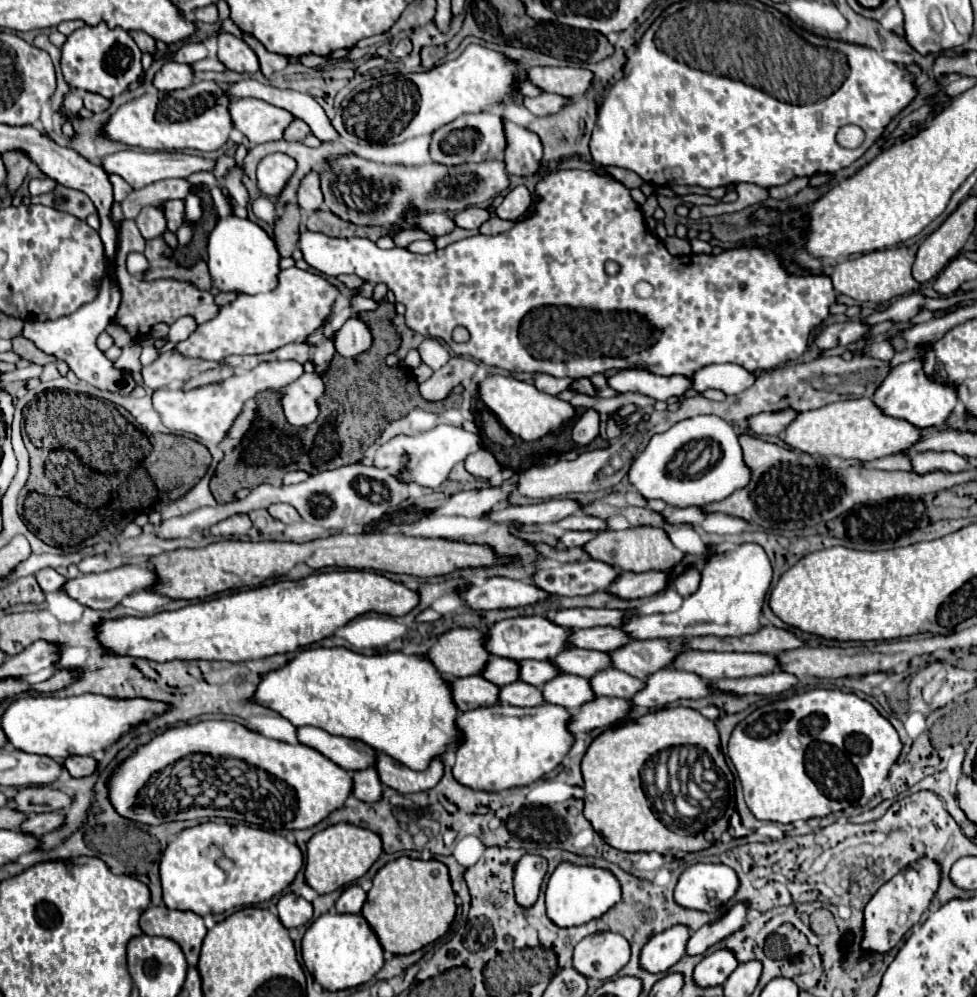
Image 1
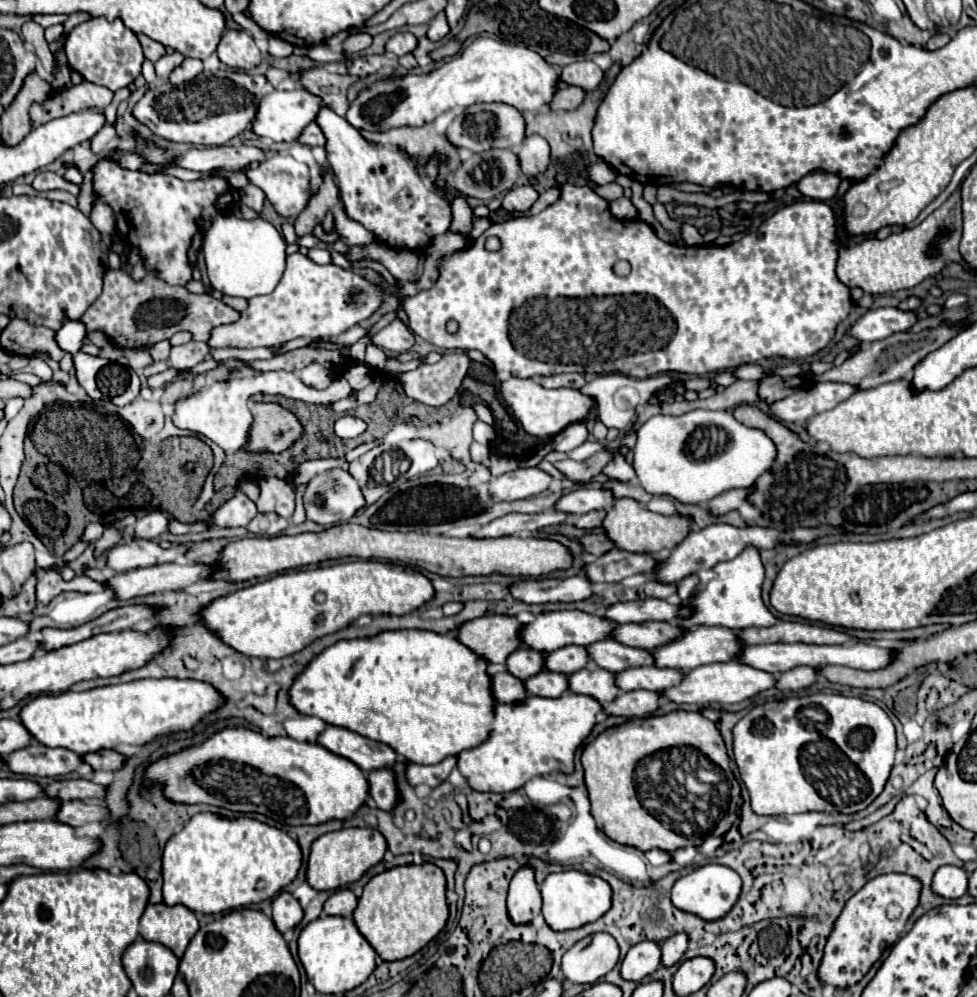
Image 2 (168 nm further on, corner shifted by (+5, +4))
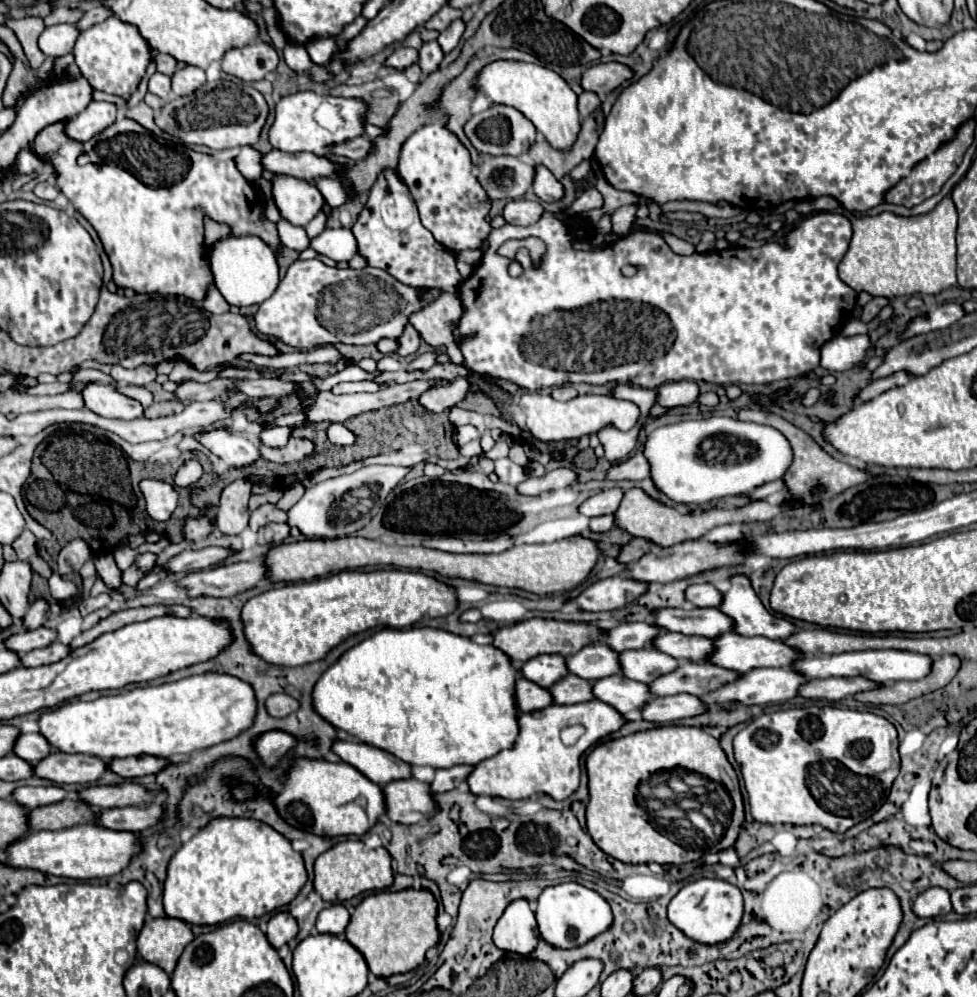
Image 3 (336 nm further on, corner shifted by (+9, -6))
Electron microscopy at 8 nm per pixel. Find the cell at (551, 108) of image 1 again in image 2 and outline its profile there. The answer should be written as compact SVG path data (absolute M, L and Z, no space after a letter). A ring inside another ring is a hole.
M557 85L557 91L549 103L549 107L553 111L561 111L561 109L577 109L581 105L585 97L585 91L579 89L579 87L571 87L571 85Z

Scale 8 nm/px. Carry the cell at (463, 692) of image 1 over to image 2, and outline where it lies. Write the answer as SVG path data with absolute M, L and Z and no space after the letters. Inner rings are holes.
M489 669L489 677L493 681L493 699L499 703L515 703L525 699L523 681L509 675L505 669Z

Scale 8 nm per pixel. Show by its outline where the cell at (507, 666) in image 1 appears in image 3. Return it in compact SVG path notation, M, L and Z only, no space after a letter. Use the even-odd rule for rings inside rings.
M537 655L523 663L521 673L525 679L549 689L553 683L557 683L557 679L569 675L569 669L565 667L563 655Z

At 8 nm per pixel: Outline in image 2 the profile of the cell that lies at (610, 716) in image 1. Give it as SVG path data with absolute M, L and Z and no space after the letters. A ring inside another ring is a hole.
M655 691L619 693L609 705L603 707L603 713L617 717L645 717L657 709L659 699L661 695Z

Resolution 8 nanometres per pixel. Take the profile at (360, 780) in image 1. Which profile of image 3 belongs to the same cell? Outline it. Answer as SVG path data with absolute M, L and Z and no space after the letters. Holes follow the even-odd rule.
M413 777L405 781L393 781L383 791L387 815L397 823L415 825L421 821L429 821L439 811L431 787L425 781Z

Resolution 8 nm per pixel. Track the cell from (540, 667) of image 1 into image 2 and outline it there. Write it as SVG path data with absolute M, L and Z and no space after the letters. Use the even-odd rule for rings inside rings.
M569 645L569 647L561 647L553 653L547 653L545 661L543 661L543 667L547 671L553 671L553 673L571 675L571 673L583 669L587 663L589 663L589 659L587 659L585 647Z

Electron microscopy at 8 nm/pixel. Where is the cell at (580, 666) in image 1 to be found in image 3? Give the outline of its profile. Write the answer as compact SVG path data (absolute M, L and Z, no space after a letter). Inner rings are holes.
M653 647L623 651L619 655L619 661L627 679L643 683L649 683L649 679L657 679L657 675L667 675L669 671L677 669L677 659L665 655L663 651L653 651Z

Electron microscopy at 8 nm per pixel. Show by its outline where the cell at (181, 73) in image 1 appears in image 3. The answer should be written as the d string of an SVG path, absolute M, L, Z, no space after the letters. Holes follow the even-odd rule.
M187 65L183 69L179 69L173 75L173 93L177 97L181 95L191 95L193 91L197 91L201 85L205 83L205 71L193 65Z

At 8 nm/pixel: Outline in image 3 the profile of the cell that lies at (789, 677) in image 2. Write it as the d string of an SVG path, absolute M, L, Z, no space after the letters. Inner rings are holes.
M861 675L857 677L829 677L829 679L813 679L801 687L803 697L809 699L829 699L829 701L841 701L845 697L853 697L861 691L871 691L881 687L881 683L873 683L871 679L865 679Z

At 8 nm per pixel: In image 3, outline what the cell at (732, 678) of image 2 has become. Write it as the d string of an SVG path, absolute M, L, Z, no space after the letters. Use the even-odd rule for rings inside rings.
M753 669L745 673L739 681L727 683L719 691L701 697L701 701L707 705L729 701L741 701L745 705L781 703L793 699L801 683L807 681L809 679L801 679L801 675L793 675L793 671L789 669Z

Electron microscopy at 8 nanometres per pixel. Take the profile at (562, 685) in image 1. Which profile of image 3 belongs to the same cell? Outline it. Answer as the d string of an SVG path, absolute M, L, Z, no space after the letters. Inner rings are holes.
M623 675L605 677L593 683L593 693L597 699L613 705L629 721L643 721L641 707L651 699L649 685L625 679Z

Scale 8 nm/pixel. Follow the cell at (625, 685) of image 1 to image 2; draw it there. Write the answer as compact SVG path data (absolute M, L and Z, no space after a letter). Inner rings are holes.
M629 667L615 673L615 685L621 691L647 689L663 691L681 681L681 671L677 669L657 669L657 667Z

